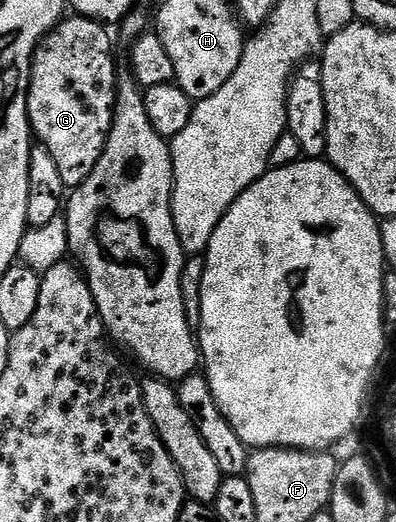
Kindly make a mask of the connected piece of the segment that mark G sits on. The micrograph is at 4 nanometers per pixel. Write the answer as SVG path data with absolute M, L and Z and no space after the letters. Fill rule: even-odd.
M82 16L64 17L59 25L39 43L35 57L31 60L31 86L27 90L27 119L31 122L31 133L37 139L38 145L44 146L53 156L53 164L57 164L57 172L61 174L64 187L82 187L90 179L97 160L105 153L107 143L111 136L111 119L115 117L115 99L117 97L117 78L115 82L115 58L111 55L111 38L107 35L108 27L104 23L95 21L94 18Z

